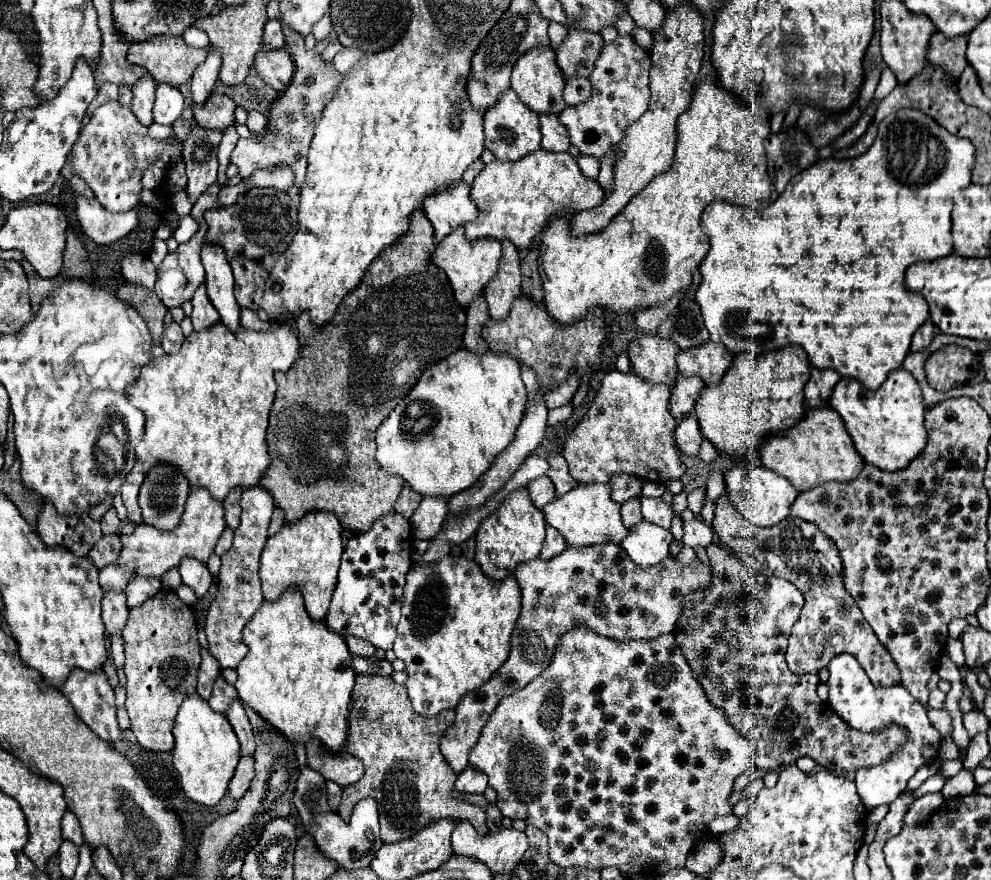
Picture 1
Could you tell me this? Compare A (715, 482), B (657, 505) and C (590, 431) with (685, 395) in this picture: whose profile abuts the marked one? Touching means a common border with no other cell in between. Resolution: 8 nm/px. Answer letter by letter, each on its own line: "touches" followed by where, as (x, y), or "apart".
A: apart
B: apart
C: touches (669, 406)

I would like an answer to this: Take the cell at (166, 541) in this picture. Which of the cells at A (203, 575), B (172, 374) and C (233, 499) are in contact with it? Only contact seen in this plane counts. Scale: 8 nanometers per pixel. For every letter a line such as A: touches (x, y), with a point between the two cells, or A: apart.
A: touches (193, 558)
B: touches (208, 491)
C: touches (224, 514)

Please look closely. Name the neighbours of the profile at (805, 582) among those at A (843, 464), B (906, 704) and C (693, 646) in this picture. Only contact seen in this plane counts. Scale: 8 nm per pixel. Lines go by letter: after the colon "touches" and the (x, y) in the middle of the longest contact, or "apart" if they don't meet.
A: apart
B: touches (863, 670)
C: touches (775, 576)

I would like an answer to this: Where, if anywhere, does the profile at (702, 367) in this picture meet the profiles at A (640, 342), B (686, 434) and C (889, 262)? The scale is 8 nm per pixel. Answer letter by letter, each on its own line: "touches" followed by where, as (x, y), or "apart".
A: touches (676, 362)
B: apart
C: touches (724, 345)

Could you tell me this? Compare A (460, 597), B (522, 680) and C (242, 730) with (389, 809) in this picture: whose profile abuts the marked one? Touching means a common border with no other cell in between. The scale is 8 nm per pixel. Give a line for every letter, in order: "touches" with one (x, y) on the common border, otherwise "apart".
A: touches (416, 711)
B: touches (439, 745)
C: apart

